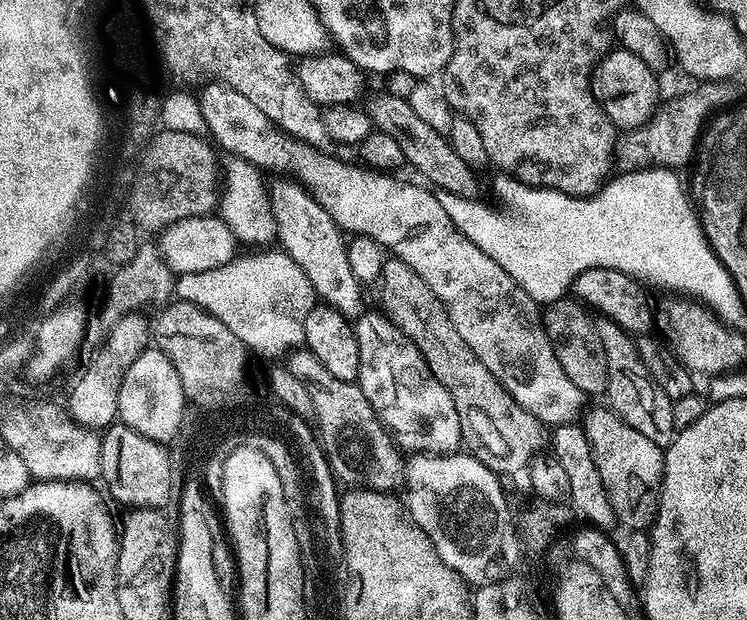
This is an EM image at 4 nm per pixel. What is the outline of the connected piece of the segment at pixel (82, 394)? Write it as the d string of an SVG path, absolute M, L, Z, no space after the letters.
M133 310L117 315L108 332L108 341L96 352L92 360L92 368L85 370L80 381L72 388L66 399L66 407L80 424L88 428L103 430L113 423L118 416L118 390L122 390L122 378L126 378L126 370L134 366L138 354L150 347L152 326L149 317L140 310Z

